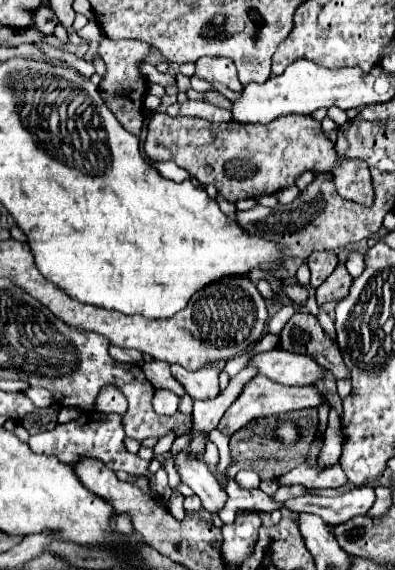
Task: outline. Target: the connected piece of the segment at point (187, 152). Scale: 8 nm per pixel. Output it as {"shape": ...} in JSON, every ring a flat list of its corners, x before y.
{"shape":[[152,113,144,149,152,161,172,161,202,185,214,185,230,203,278,193,292,187,304,171,312,171,316,175,332,175,342,199,372,205,372,175,368,165,360,159,340,159,334,143,322,133,320,123,310,115,284,115,268,125,232,121,218,127,198,117]]}

